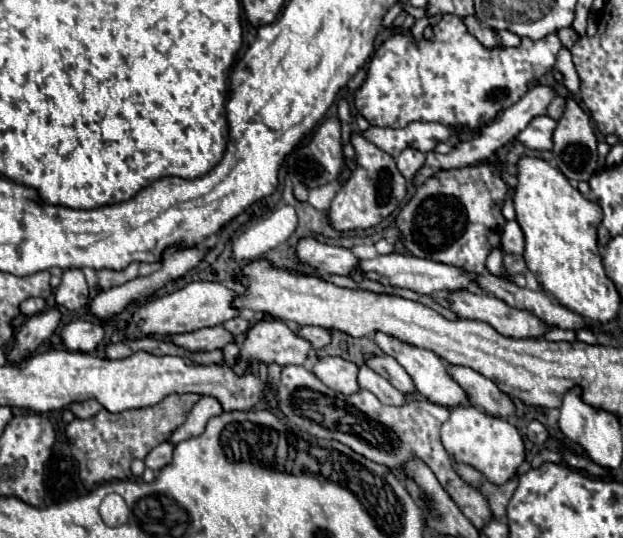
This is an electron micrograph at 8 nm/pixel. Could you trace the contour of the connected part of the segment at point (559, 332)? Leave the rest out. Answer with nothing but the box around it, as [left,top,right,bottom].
[545,329,575,341]

